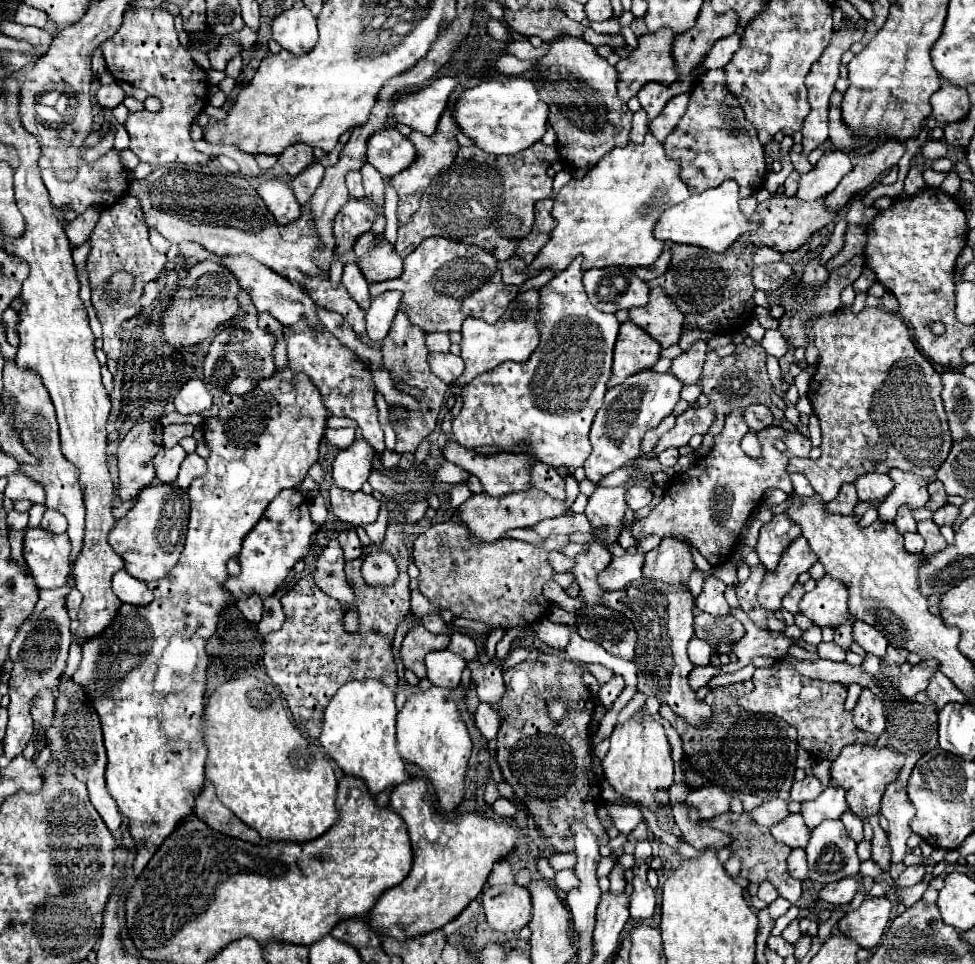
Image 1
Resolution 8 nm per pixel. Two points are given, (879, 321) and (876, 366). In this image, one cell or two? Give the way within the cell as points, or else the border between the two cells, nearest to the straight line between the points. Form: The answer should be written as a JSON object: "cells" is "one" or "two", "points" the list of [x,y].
{"cells":"one","points":[[870,341]]}

